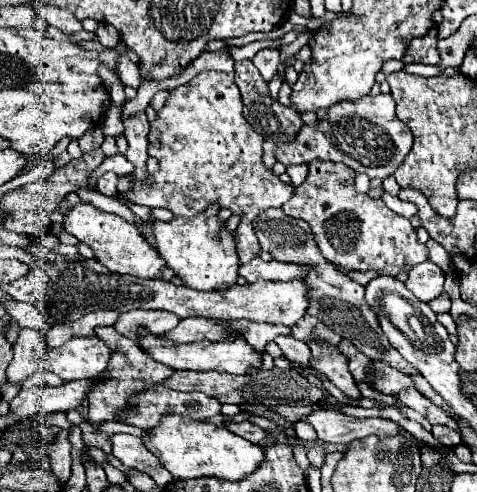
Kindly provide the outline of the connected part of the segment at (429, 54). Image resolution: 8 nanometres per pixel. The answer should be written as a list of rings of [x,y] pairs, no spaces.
[[[432,28],[424,38],[414,38],[408,44],[404,62],[420,62],[420,64],[440,62],[440,56],[436,54],[436,28]]]

